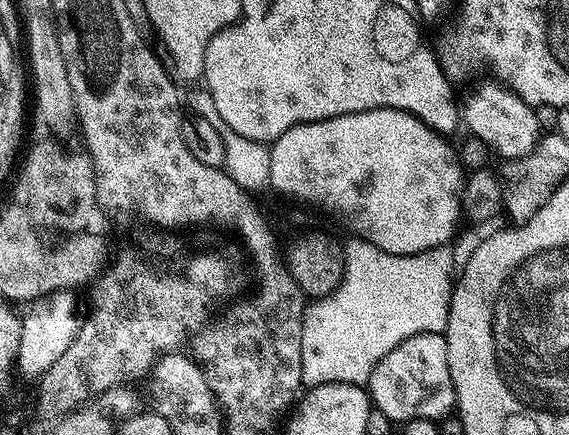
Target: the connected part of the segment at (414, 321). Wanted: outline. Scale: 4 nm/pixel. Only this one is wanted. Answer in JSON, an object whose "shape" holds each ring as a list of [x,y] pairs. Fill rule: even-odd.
{"shape":[[[362,238],[352,239],[343,261],[343,281],[330,296],[306,305],[301,330],[301,374],[307,386],[320,384],[366,385],[373,370],[389,350],[426,332],[447,331],[453,277],[457,272],[450,247],[430,248],[412,256],[389,254]]]}

